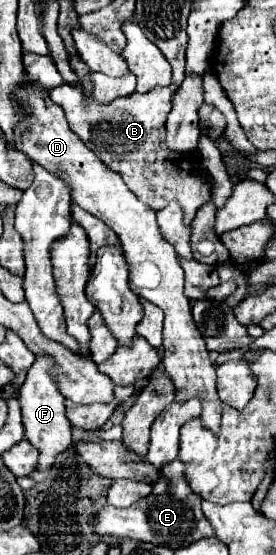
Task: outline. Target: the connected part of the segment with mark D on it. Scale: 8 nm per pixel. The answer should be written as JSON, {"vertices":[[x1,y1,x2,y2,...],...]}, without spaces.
{"vertices":[[27,80,27,84,31,84,31,92,27,92,27,104,31,104,31,120,27,120,27,128,19,132,19,150,33,162,51,168,53,172,63,172,63,176,71,180,73,204,79,204,83,210,103,220,119,236,119,244,129,262,131,290,165,312,163,368,171,376,173,384,177,384,177,400,201,398,203,426,217,432,221,422,221,400,215,390,215,366,209,358,209,350,205,348,205,340,193,322,191,302,183,294,183,268,179,264,175,248,163,238,155,212,147,208,139,198,135,198,135,194,125,186,123,178,107,168,95,156,95,152,79,140,79,136,69,128,63,108,47,100,47,90,35,88,31,80]]}

